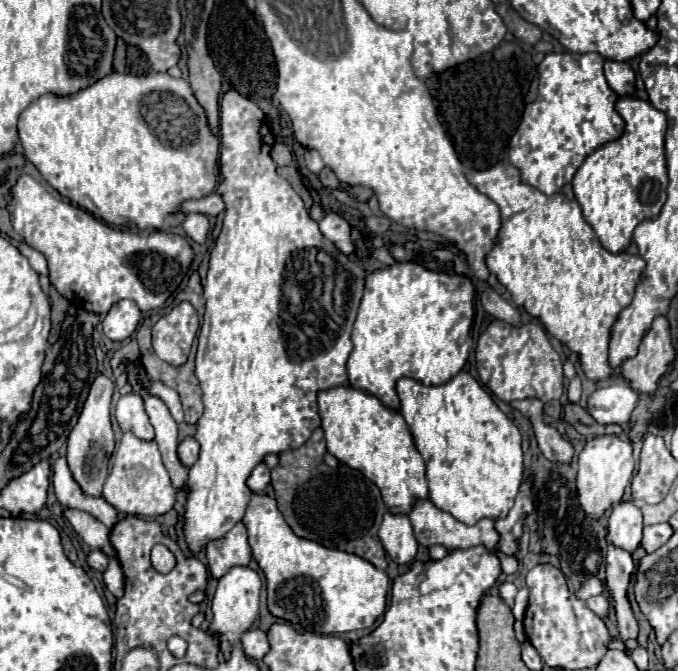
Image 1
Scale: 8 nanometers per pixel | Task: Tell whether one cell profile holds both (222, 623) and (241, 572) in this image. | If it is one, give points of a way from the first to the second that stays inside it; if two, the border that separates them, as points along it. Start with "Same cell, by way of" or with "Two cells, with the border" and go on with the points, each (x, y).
Same cell, by way of (224, 598), (231, 580)

